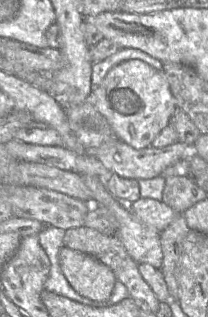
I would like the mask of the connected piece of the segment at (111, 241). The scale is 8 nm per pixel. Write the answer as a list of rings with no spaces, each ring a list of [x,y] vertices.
[[[85,226],[66,230],[63,246],[91,255],[113,272],[131,258],[117,235],[106,235]]]

